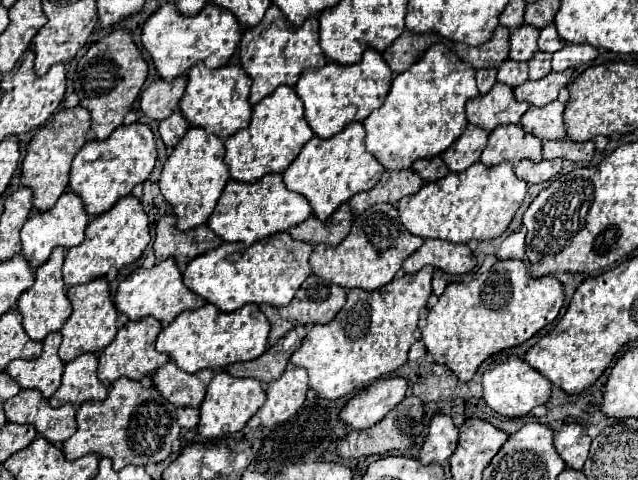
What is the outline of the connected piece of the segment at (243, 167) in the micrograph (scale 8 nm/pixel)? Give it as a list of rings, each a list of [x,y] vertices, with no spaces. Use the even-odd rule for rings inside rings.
[[[279,86],[273,94],[265,96],[253,106],[249,128],[239,130],[225,140],[225,162],[229,166],[231,178],[237,182],[255,182],[271,172],[283,174],[311,138],[313,130],[305,122],[303,104],[297,100],[295,90],[289,86]]]

